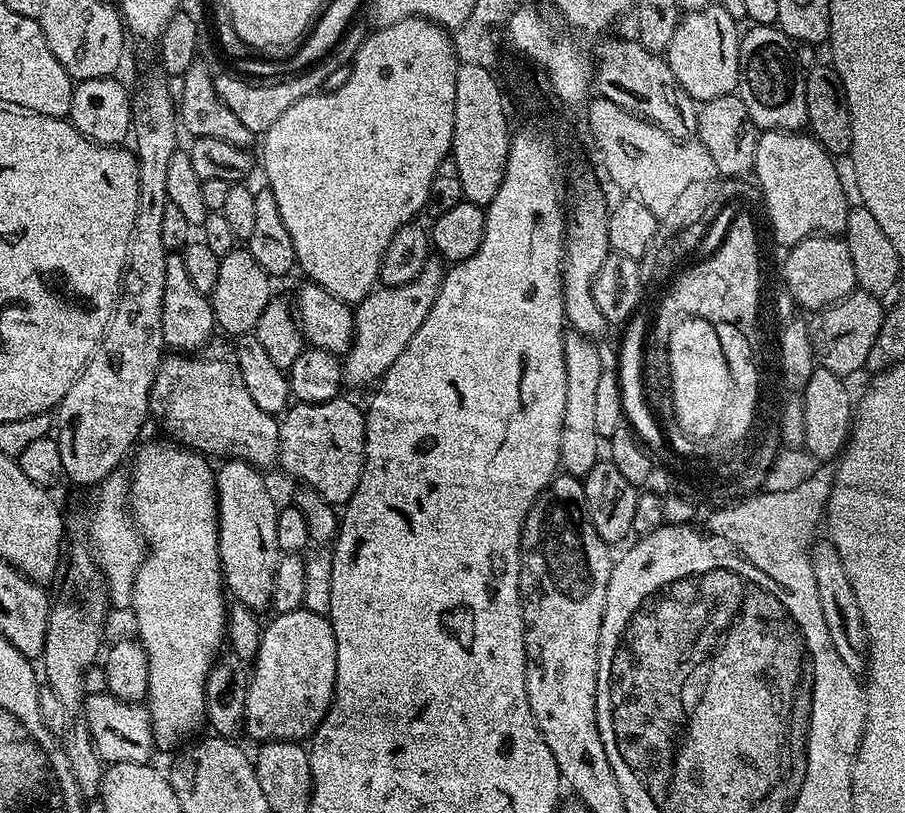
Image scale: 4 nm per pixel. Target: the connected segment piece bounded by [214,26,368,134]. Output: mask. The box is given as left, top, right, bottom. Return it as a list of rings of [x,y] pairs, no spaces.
[[[351,27],[342,39],[337,43],[334,51],[326,54],[322,60],[317,61],[308,69],[283,78],[266,80],[263,82],[253,82],[245,77],[228,72],[228,74],[219,74],[214,78],[215,90],[223,103],[234,111],[234,116],[248,130],[254,134],[263,134],[270,128],[271,123],[278,120],[279,115],[286,112],[287,107],[292,106],[294,101],[315,95],[326,85],[328,77],[335,70],[344,66],[350,66],[354,57],[361,46],[364,44],[367,31],[364,29]]]

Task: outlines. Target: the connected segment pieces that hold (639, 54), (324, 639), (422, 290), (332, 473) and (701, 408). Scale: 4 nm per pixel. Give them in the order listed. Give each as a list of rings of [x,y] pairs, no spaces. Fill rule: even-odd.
[[[636,38],[630,40],[604,40],[600,44],[600,57],[594,60],[594,88],[599,95],[622,106],[622,110],[641,116],[657,124],[676,140],[687,140],[696,130],[697,101],[674,78],[667,59],[652,53]]]
[[[302,607],[293,612],[282,612],[271,617],[273,620],[263,625],[260,645],[250,668],[248,693],[246,694],[246,714],[244,732],[252,735],[256,742],[270,740],[303,741],[311,737],[329,708],[336,692],[336,663],[338,650],[334,642],[334,630],[327,616],[319,616]]]
[[[429,262],[422,272],[406,286],[377,286],[367,292],[354,308],[354,331],[352,345],[342,360],[342,376],[352,384],[372,384],[384,377],[386,370],[394,366],[398,354],[406,350],[410,338],[418,334],[418,326],[426,322],[434,298],[444,281],[445,269],[436,262]]]
[[[345,398],[327,400],[317,404],[296,402],[283,413],[280,420],[279,467],[284,467],[301,485],[318,490],[326,502],[343,506],[354,494],[364,469],[364,417],[362,408]]]
[[[685,315],[673,323],[669,338],[669,370],[673,410],[681,430],[695,430],[702,434],[712,429],[714,422],[721,420],[722,408],[732,390],[730,370],[713,321]]]

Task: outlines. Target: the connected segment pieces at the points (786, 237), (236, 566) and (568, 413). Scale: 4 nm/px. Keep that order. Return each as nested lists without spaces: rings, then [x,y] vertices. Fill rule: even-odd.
[[[761,131],[757,135],[755,183],[762,193],[763,206],[768,207],[768,220],[778,243],[791,246],[807,236],[844,233],[850,201],[835,162],[812,134]]]
[[[228,458],[223,461],[221,468],[215,469],[216,477],[216,533],[218,534],[218,546],[220,547],[220,571],[224,574],[224,586],[229,593],[236,595],[235,599],[241,604],[245,604],[247,608],[253,610],[267,609],[272,603],[272,591],[274,590],[274,574],[278,570],[278,562],[282,555],[278,546],[278,526],[276,525],[276,513],[278,504],[272,501],[272,492],[268,489],[268,484],[263,480],[261,469],[255,468],[252,464],[246,463],[244,460]]]
[[[571,330],[564,333],[564,357],[566,358],[566,411],[562,414],[560,435],[560,468],[567,475],[588,476],[602,456],[602,438],[595,425],[595,394],[598,378],[606,370],[600,361],[600,352],[587,336],[579,336]]]

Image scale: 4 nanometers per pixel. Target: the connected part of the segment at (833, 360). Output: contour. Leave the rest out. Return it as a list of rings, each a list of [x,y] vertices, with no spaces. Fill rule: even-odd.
[[[857,290],[815,313],[808,320],[808,329],[817,365],[841,378],[849,378],[859,368],[863,369],[868,362],[870,346],[874,346],[874,338],[878,338],[878,330],[886,315],[885,305],[880,304],[883,303],[877,297]]]

